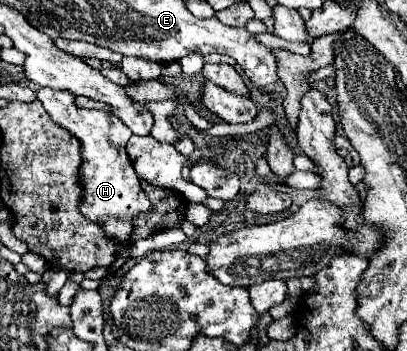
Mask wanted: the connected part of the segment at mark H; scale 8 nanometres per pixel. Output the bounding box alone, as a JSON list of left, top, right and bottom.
[37,87,151,243]

